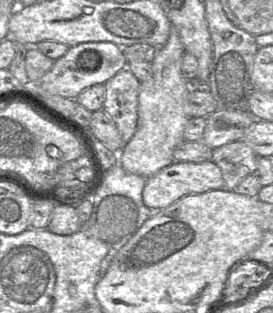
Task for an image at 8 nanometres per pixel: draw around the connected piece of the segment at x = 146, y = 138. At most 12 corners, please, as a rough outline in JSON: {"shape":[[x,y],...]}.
{"shape":[[172,26],[140,83],[138,125],[118,153],[151,177],[185,142],[189,81]]}

